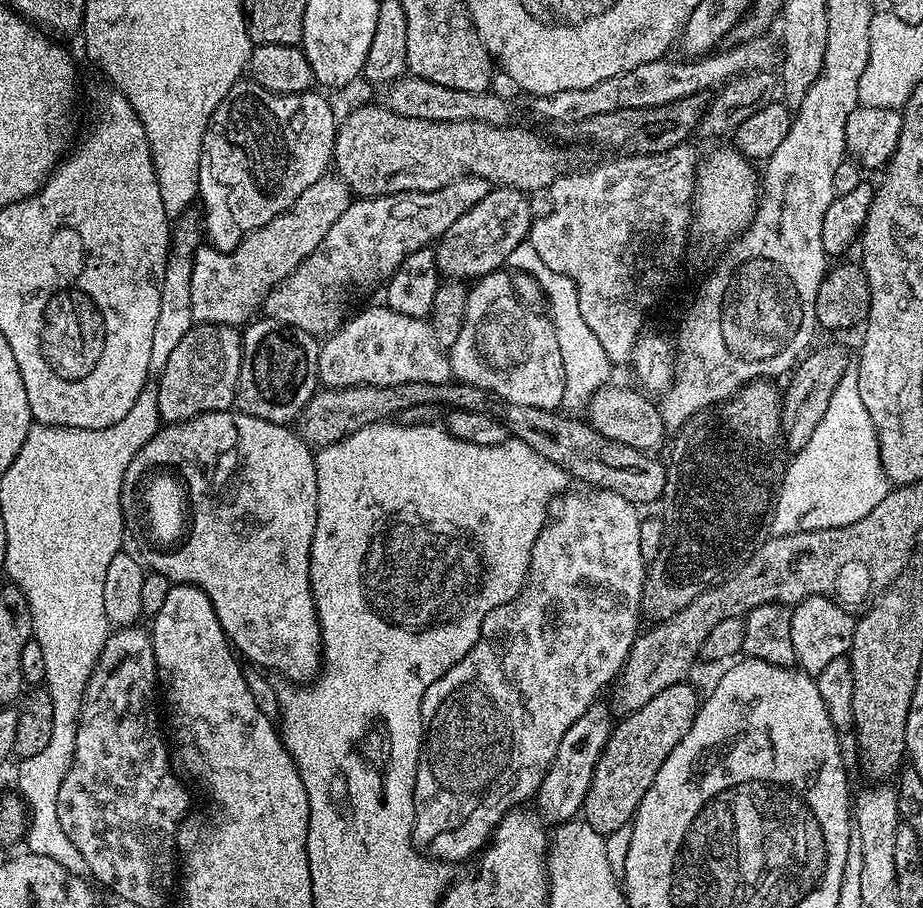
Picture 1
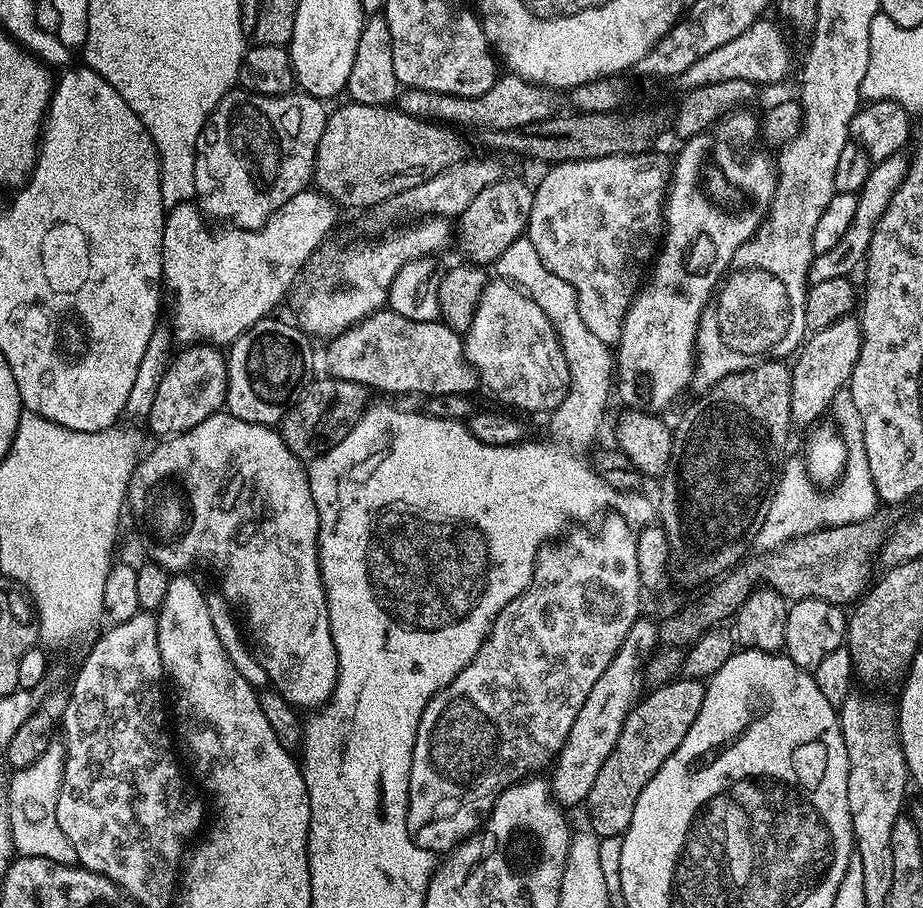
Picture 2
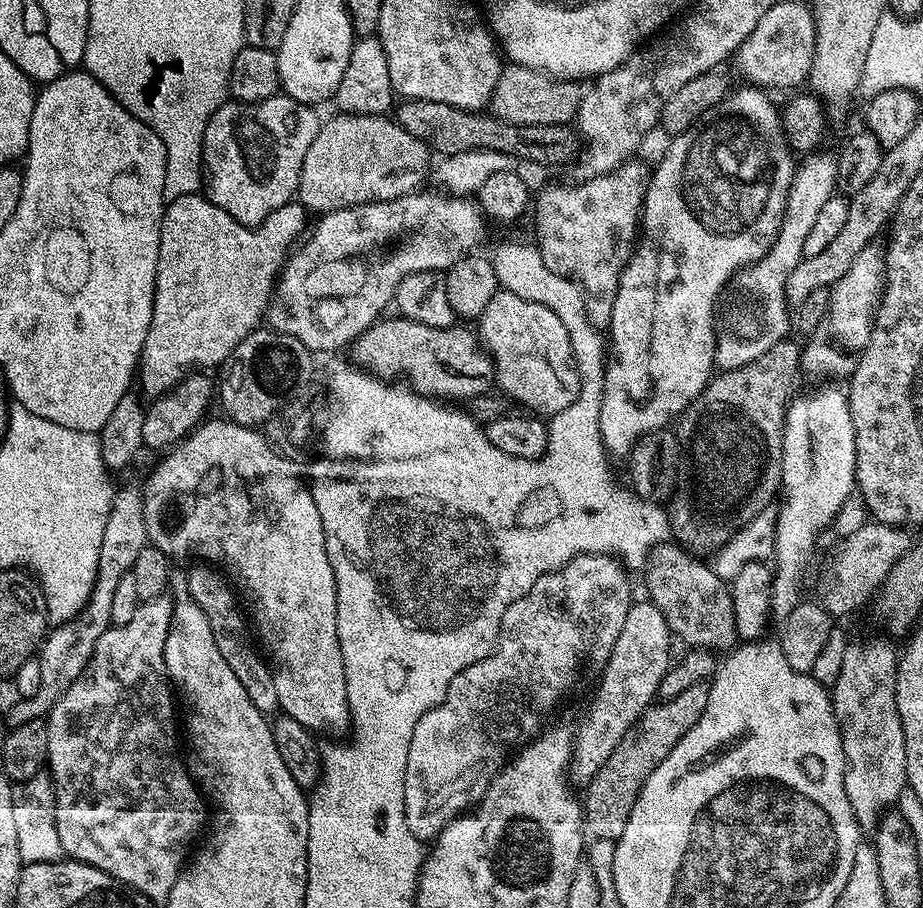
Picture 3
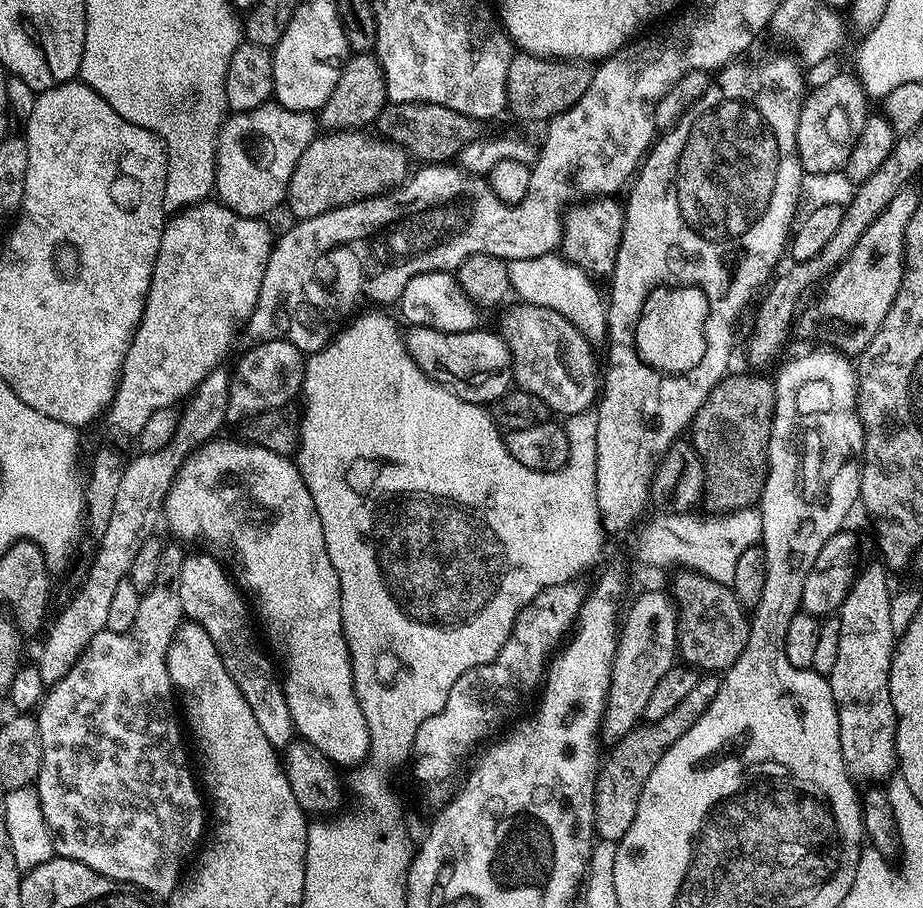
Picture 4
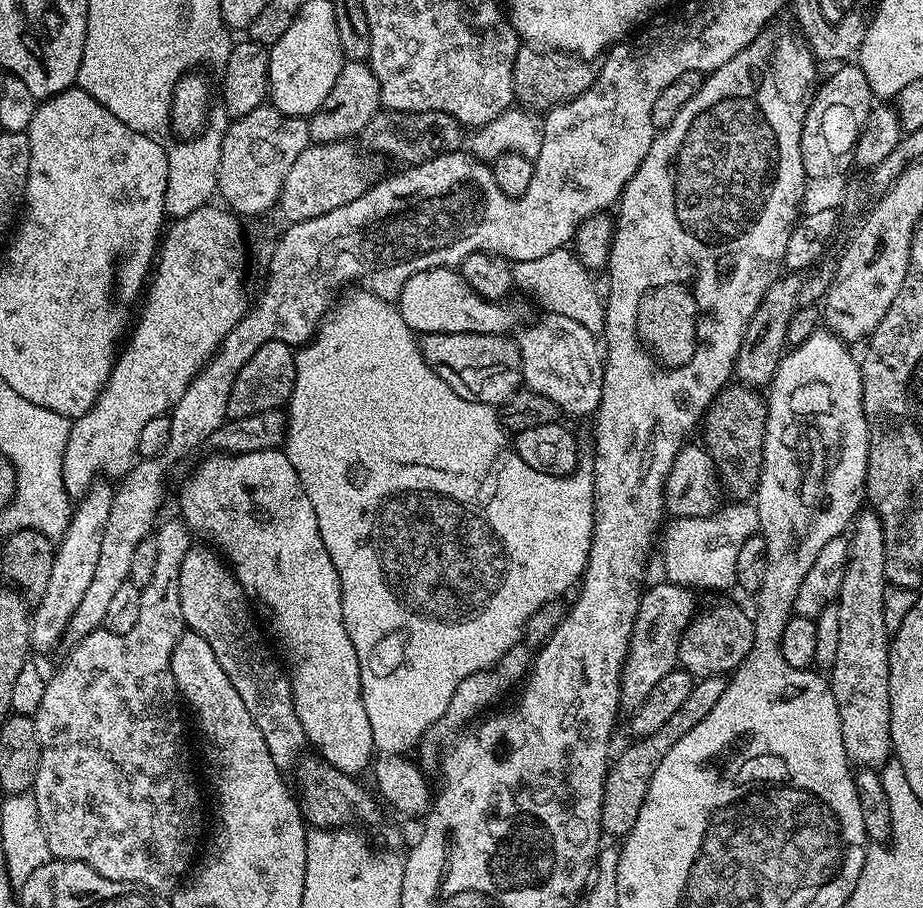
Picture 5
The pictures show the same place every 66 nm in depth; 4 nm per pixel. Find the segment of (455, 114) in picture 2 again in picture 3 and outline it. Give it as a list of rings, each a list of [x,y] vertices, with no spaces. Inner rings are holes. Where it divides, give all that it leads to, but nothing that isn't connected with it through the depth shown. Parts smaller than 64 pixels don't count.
[[[505,63],[490,101],[491,115],[518,126],[571,125],[582,106],[585,89],[575,80],[561,80],[521,64]]]

